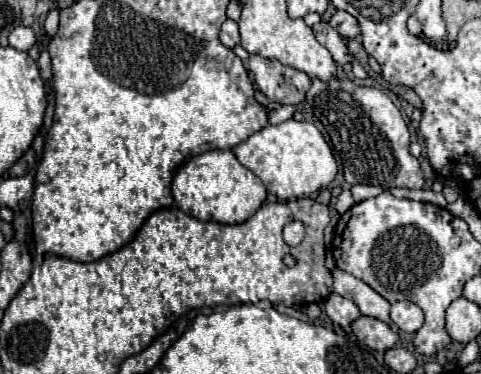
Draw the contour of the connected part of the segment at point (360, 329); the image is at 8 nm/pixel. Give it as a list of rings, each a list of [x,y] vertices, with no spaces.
[[[360,317],[352,325],[354,335],[374,351],[392,349],[398,343],[398,333],[394,333],[384,321],[374,317]]]

